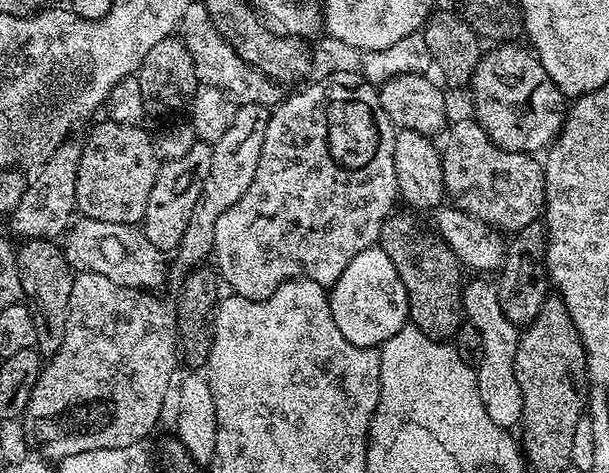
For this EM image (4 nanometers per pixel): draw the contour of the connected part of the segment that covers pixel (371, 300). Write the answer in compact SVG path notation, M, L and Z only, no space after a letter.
M380 246L362 250L362 254L346 266L342 278L331 285L328 301L338 330L342 330L346 342L354 342L354 346L379 349L409 323L406 286L402 286L394 262L390 262Z

